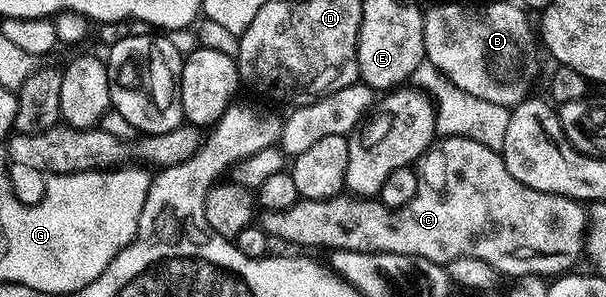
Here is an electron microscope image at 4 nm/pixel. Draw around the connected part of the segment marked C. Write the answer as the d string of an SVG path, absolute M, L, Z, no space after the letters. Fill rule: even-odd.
M443 137L435 140L432 148L422 154L416 165L416 172L418 174L416 195L412 199L412 203L408 203L402 209L389 209L388 207L384 207L381 201L377 199L357 199L352 195L339 195L332 199L320 199L319 201L304 201L300 199L297 204L286 209L284 212L263 212L260 217L260 224L262 228L270 234L271 238L278 240L279 237L280 240L287 241L290 245L307 245L310 249L326 249L325 251L347 249L348 251L356 251L357 253L412 255L420 259L435 261L435 263L443 267L452 259L460 259L461 257L484 259L484 263L492 263L492 267L497 269L499 274L506 276L507 273L510 279L517 279L519 277L553 279L559 275L569 274L571 270L577 266L574 264L576 264L581 257L583 260L586 237L588 234L588 213L584 208L583 202L573 201L570 197L561 197L555 193L536 191L532 187L520 183L520 179L515 179L508 171L508 167L504 163L504 159L499 150L484 147L484 143L476 143L476 139L468 139L467 137Z

